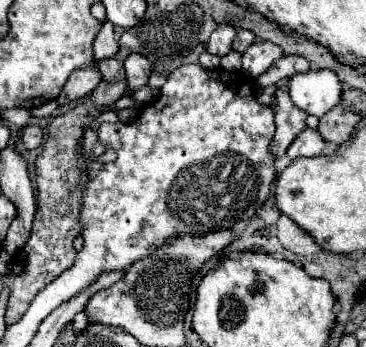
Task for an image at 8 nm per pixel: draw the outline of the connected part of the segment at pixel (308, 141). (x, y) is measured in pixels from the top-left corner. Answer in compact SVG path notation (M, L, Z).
M307 128L287 148L287 156L291 160L301 158L301 156L319 156L323 148L325 148L325 140L321 140L321 134L317 130Z

